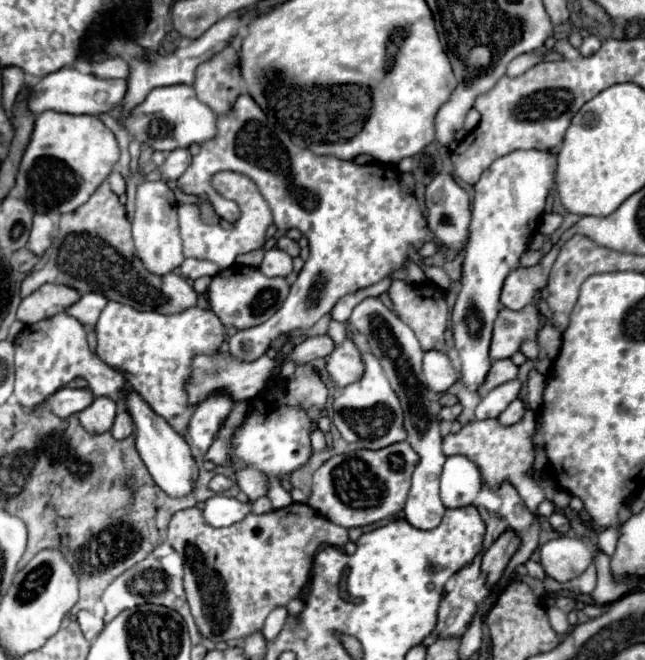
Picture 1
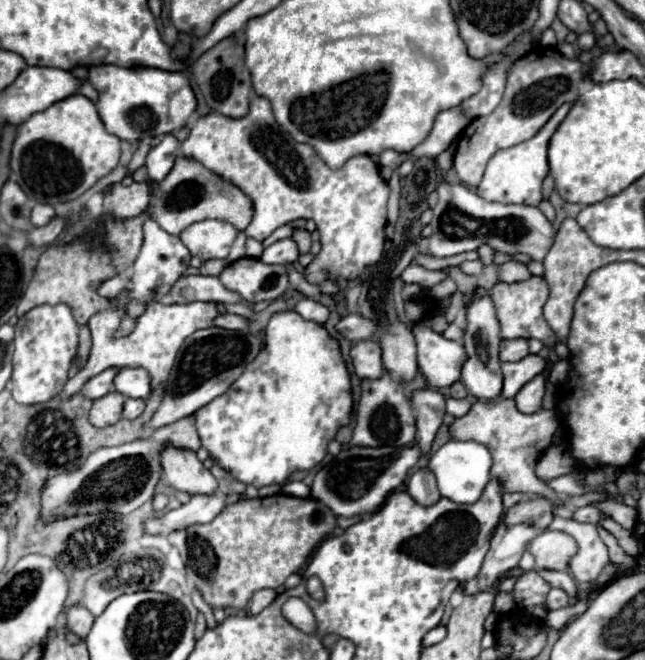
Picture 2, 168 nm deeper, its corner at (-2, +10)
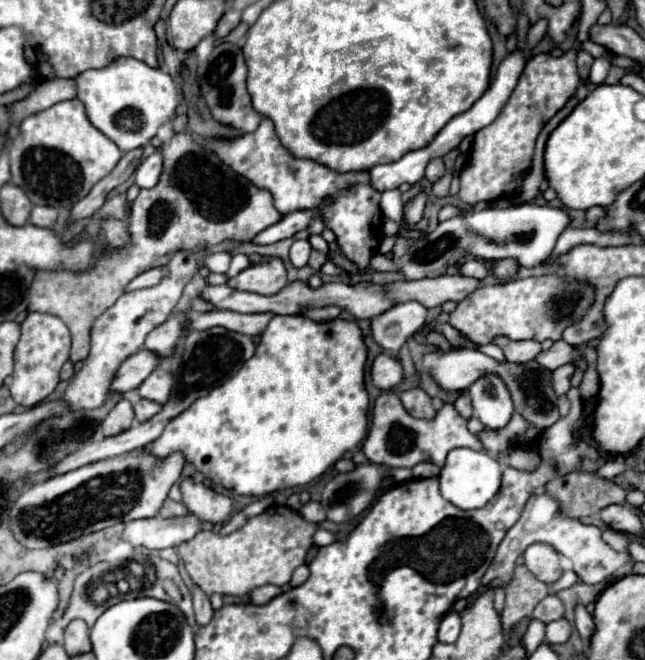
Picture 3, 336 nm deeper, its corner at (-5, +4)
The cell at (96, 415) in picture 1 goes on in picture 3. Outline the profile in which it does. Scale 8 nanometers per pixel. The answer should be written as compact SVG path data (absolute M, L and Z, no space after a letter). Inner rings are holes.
M122 398L110 412L108 416L102 420L102 430L104 430L104 436L114 436L114 434L120 434L124 430L128 430L134 422L134 412L132 412L132 404Z

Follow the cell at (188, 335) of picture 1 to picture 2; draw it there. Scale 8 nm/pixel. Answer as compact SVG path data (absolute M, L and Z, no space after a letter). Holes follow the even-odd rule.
M121 292L107 310L95 314L91 320L89 320L89 330L91 330L91 338L93 338L93 346L91 346L91 354L89 354L89 360L87 364L73 376L67 380L65 388L55 396L55 400L69 400L73 396L77 396L81 392L81 388L87 384L87 380L91 380L93 376L97 376L99 372L111 368L111 366L119 366L119 368L135 368L135 366L141 366L145 370L149 370L151 374L151 380L153 380L153 388L161 382L167 380L171 368L173 368L173 362L175 362L175 356L177 356L177 350L181 348L183 340L187 336L191 336L195 330L201 330L201 328L209 328L213 326L213 320L215 316L219 314L215 304L213 302L191 302L191 304L161 304L161 302L151 302L147 306L147 310L143 312L143 316L139 318L135 330L127 336L121 336L121 338L113 338L113 332L115 328L119 326L121 318L123 318L123 302L125 302L125 296L127 292Z

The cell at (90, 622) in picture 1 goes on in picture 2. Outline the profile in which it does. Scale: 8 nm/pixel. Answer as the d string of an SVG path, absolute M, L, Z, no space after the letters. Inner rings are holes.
M71 606L67 610L67 630L77 634L79 638L85 638L89 634L93 622L95 622L95 616L83 606Z

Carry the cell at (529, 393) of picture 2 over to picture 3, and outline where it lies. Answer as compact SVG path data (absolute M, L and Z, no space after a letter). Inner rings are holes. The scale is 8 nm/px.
M564 364L552 372L552 388L558 396L566 394L570 388L570 376L574 372L574 364Z

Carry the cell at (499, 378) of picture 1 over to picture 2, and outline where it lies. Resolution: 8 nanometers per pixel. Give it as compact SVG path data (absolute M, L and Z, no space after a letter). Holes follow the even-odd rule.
M525 338L517 340L501 340L499 358L501 362L517 362L529 354L529 342Z

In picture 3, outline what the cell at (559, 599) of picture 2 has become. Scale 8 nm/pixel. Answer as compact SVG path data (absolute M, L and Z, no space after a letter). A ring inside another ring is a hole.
M548 594L548 596L536 606L536 610L532 612L532 618L542 620L544 624L554 622L554 620L558 620L558 618L562 618L562 616L564 616L564 602L562 602L556 594Z

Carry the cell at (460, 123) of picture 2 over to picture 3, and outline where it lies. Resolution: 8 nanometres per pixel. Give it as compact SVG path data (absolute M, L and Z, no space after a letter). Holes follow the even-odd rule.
M432 158L426 166L426 180L430 182L436 182L440 176L444 176L446 172L446 166L444 166L444 160L442 158Z

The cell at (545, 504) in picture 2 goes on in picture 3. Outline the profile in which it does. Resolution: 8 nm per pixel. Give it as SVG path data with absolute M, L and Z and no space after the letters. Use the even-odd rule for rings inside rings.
M590 472L558 476L546 484L546 492L558 500L560 512L568 518L592 516L610 504L622 504L626 498L626 490Z

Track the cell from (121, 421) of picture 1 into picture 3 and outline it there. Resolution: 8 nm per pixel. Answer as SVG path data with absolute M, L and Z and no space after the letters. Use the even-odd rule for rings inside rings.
M140 400L134 404L134 418L138 422L146 422L148 418L152 418L156 412L160 412L160 404L150 402L150 400Z

